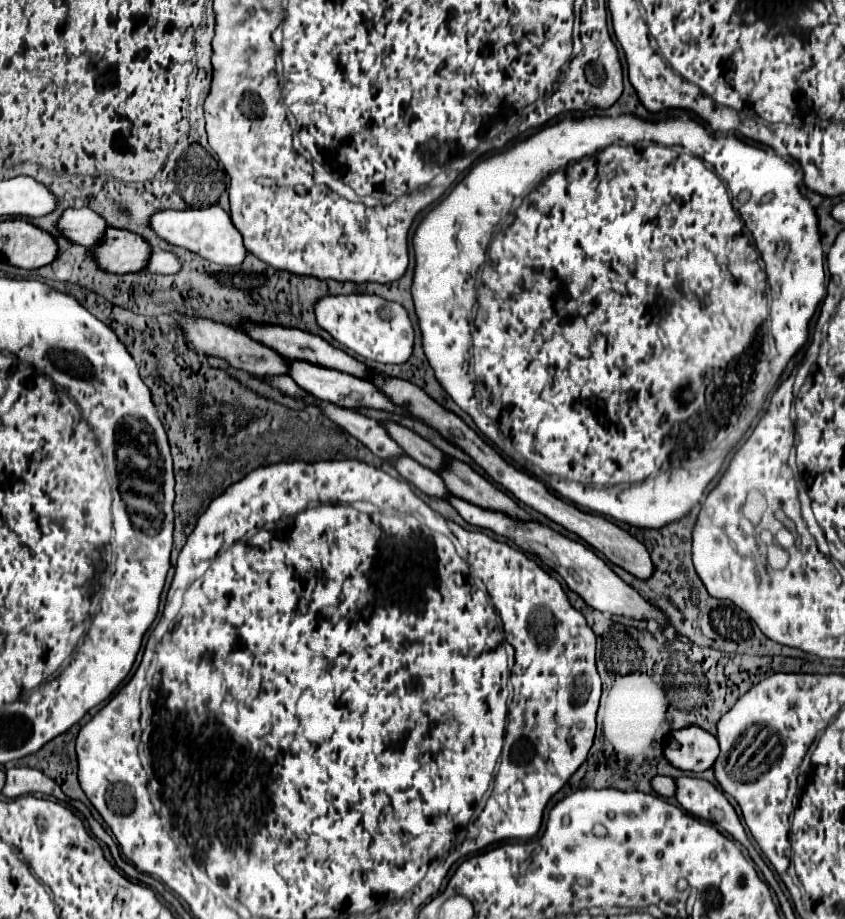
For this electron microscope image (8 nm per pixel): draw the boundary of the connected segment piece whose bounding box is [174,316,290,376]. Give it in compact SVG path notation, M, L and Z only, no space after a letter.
M174 316L174 318L182 326L186 336L192 340L194 350L198 350L202 354L224 358L234 368L242 368L242 370L256 374L256 376L286 376L290 372L288 360L282 358L276 350L252 340L250 336L246 336L246 334L242 334L230 326L218 324L214 320L198 320L198 318L190 318L190 316Z

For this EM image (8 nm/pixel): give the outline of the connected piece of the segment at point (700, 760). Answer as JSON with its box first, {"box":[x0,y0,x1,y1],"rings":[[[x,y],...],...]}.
{"box":[664,726,718,772],"rings":[[[698,726],[676,730],[664,742],[664,756],[680,770],[704,772],[714,766],[718,754],[718,740]]]}

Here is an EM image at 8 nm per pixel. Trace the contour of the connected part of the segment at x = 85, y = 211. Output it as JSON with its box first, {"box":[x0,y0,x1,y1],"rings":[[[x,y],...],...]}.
{"box":[58,208,106,248],"rings":[[[70,208],[58,222],[58,230],[76,244],[96,248],[106,234],[106,220],[90,208]]]}

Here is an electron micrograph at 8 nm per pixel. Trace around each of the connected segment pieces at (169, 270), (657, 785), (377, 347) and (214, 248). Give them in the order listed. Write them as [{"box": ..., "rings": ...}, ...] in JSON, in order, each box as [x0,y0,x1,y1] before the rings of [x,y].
[{"box":[146,252,182,274],"rings":[[[154,252],[146,270],[158,272],[158,274],[174,274],[174,272],[180,272],[180,268],[182,268],[182,260],[176,254],[172,254],[172,252]]]},{"box":[652,776,676,798],"rings":[[[656,776],[652,780],[652,788],[658,796],[662,798],[672,798],[674,796],[674,788],[676,788],[676,780],[668,778],[668,776]]]},{"box":[316,294,414,364],"rings":[[[370,294],[324,296],[316,304],[318,324],[348,350],[380,364],[404,364],[414,350],[414,326],[402,304]]]},{"box":[150,204,248,264],"rings":[[[212,204],[208,208],[196,210],[162,210],[150,218],[150,226],[156,234],[168,240],[174,246],[182,246],[214,264],[242,264],[248,250],[242,244],[242,234],[234,228],[230,216],[218,206]]]}]

